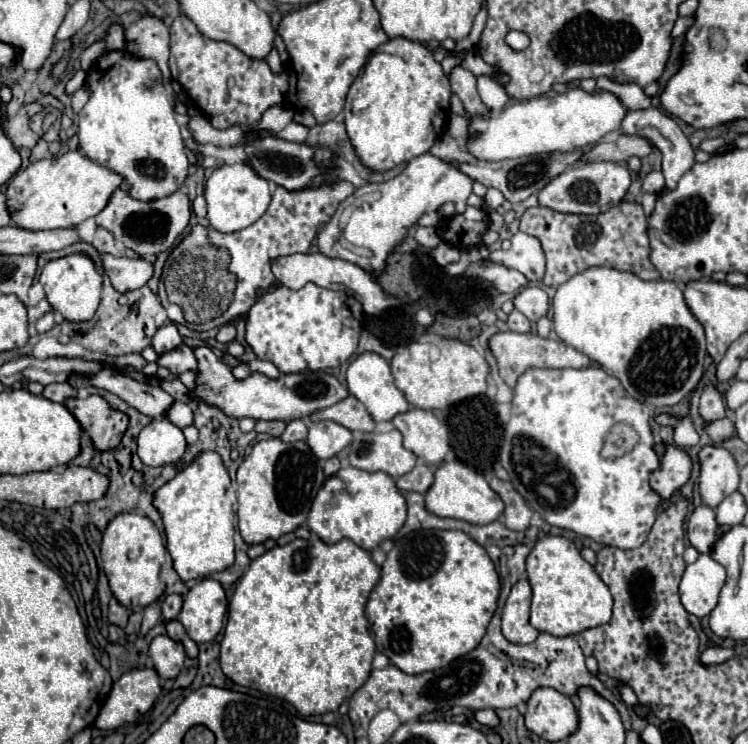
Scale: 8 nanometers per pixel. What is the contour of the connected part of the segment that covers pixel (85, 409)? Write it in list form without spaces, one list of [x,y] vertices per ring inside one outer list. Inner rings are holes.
[[[92,394],[88,398],[68,398],[64,406],[80,422],[82,430],[92,440],[98,452],[114,450],[120,446],[124,432],[128,428],[128,414],[116,412],[102,396]]]

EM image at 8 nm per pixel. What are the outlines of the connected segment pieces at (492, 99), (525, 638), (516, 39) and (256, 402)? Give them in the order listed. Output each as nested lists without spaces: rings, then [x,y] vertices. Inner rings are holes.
[[[480,76],[478,94],[480,94],[482,102],[488,106],[490,112],[502,110],[506,106],[506,102],[508,102],[506,90],[494,78],[490,78],[490,76]]]
[[[520,580],[512,586],[512,592],[502,610],[502,634],[514,644],[530,644],[538,638],[538,630],[528,622],[532,590],[528,580]]]
[[[508,32],[506,42],[508,42],[514,50],[524,50],[524,48],[530,44],[530,40],[528,40],[528,36],[526,36],[524,32]]]
[[[208,346],[194,350],[198,358],[198,380],[194,388],[194,396],[220,408],[226,416],[244,418],[250,416],[254,420],[294,420],[310,416],[318,410],[324,410],[348,396],[348,390],[328,372],[302,372],[302,374],[282,374],[278,380],[270,380],[258,372],[254,372],[246,380],[236,380],[230,374],[230,368],[220,362]]]

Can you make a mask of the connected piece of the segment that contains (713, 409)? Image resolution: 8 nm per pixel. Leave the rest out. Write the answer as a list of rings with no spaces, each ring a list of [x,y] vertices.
[[[712,384],[706,386],[704,392],[702,392],[698,412],[700,412],[702,420],[706,420],[706,422],[716,422],[716,420],[722,420],[726,416],[724,400],[722,400],[720,392]]]

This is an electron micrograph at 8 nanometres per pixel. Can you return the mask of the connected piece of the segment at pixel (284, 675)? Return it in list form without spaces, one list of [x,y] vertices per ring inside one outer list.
[[[312,534],[308,540],[296,538],[286,546],[274,546],[264,552],[250,562],[236,584],[220,644],[222,672],[240,686],[290,702],[302,716],[338,710],[338,706],[368,680],[372,670],[376,644],[364,608],[378,578],[380,568],[374,564],[370,552],[352,540],[326,544]]]

